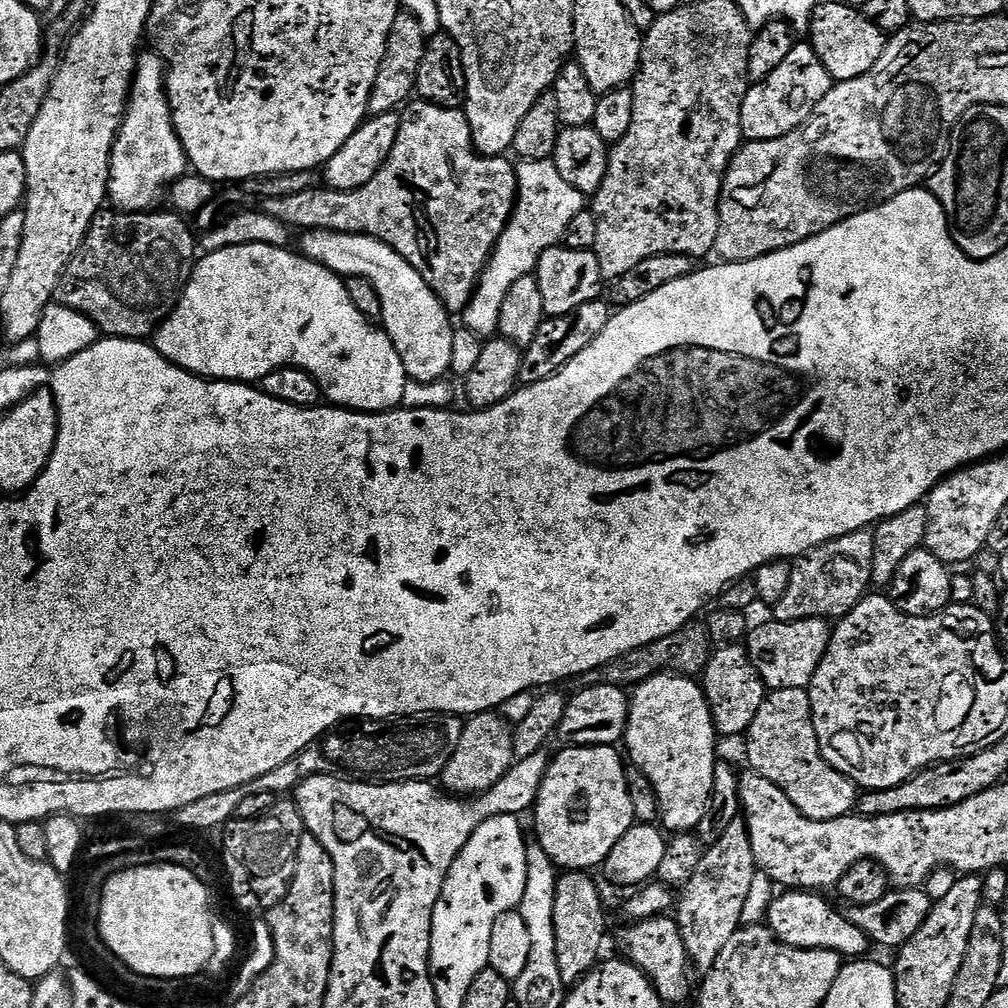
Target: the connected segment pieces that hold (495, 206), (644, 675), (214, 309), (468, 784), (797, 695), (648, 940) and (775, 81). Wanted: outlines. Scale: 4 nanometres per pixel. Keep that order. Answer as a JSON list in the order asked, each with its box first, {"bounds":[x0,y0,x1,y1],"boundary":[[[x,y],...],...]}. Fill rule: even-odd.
[{"bounds":[262,103,516,314],"boundary":[[[417,103],[400,125],[404,136],[408,136],[408,148],[394,146],[382,170],[378,170],[376,177],[366,182],[366,186],[349,192],[336,192],[327,186],[314,187],[302,194],[263,201],[262,211],[293,229],[321,228],[323,232],[345,232],[381,240],[402,254],[402,258],[422,274],[449,313],[460,314],[471,302],[480,276],[516,208],[516,168],[504,156],[481,156],[477,152],[472,142],[472,128],[459,107]]]},{"bounds":[574,622,714,689],"boundary":[[[689,622],[683,624],[678,630],[674,630],[674,634],[666,634],[666,638],[658,638],[646,646],[638,646],[627,652],[625,656],[611,660],[609,664],[603,664],[600,668],[583,672],[582,675],[575,677],[574,684],[576,684],[577,689],[592,688],[596,684],[635,686],[650,678],[665,674],[679,674],[696,678],[703,673],[713,651],[714,643],[708,635],[708,629],[705,628],[705,625],[700,622]]]},{"bounds":[154,244,410,412],"boundary":[[[235,244],[229,248],[223,248],[217,252],[201,255],[197,259],[192,277],[189,278],[184,294],[176,303],[175,310],[168,315],[155,329],[154,347],[157,352],[162,353],[171,364],[176,364],[182,370],[193,372],[195,376],[202,376],[209,380],[231,380],[233,382],[260,382],[266,374],[270,374],[276,368],[300,368],[310,373],[320,383],[323,399],[329,405],[346,408],[353,412],[391,412],[399,409],[405,403],[404,391],[410,385],[410,377],[402,358],[398,354],[396,345],[388,337],[388,333],[376,328],[360,313],[358,305],[352,301],[348,288],[343,279],[333,278],[329,275],[328,267],[308,259],[299,251],[288,252],[287,247],[276,248],[272,244]]]},{"bounds":[442,711,517,794],"boundary":[[[499,711],[477,712],[464,720],[462,738],[450,754],[442,773],[443,787],[452,794],[483,794],[510,771],[517,758],[514,750],[514,728]],[[472,792],[472,793],[464,793]]]},{"bounds":[744,687,860,821],"boundary":[[[788,687],[769,691],[745,732],[744,742],[749,769],[774,782],[804,817],[830,821],[855,811],[860,797],[857,785],[834,770],[821,754],[807,689]]]},{"bounds":[620,914,690,1006],"boundary":[[[665,914],[635,921],[627,926],[620,934],[623,946],[628,948],[627,959],[643,969],[664,1003],[672,1006],[684,1001],[690,994],[690,982],[686,974],[690,969],[690,957],[677,921]]]},{"bounds":[740,43,832,141],"boundary":[[[793,43],[786,62],[782,62],[782,66],[778,66],[770,78],[753,83],[744,96],[740,125],[745,137],[749,141],[773,140],[790,134],[796,128],[802,128],[804,123],[816,115],[822,98],[827,97],[832,87],[832,76],[812,49],[811,43]]]}]

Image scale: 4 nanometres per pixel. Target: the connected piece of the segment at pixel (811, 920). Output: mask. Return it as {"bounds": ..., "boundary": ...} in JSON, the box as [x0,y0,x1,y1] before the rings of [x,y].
{"bounds":[766,890,870,958],"boundary":[[[788,890],[783,893],[768,908],[768,917],[766,923],[781,940],[795,944],[798,948],[821,948],[822,950],[830,950],[831,952],[839,952],[844,958],[860,958],[870,947],[870,939],[858,926],[854,926],[854,922],[850,922],[847,915],[843,911],[835,912],[826,901],[823,895],[817,894],[812,890]]]}

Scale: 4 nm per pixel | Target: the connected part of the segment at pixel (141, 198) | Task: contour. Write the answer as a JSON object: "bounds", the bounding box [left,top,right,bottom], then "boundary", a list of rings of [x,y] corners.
{"bounds":[108,51,189,212],"boundary":[[[155,51],[139,53],[128,111],[120,125],[120,135],[112,147],[108,175],[108,194],[117,209],[125,212],[147,212],[155,209],[160,199],[177,180],[189,171],[188,153],[176,132],[172,108],[168,105],[166,65]]]}

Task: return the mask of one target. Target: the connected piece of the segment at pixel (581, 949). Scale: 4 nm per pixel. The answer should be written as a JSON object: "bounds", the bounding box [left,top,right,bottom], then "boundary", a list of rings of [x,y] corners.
{"bounds":[554,870,606,986],"boundary":[[[584,870],[565,871],[558,879],[554,900],[554,936],[562,980],[574,986],[597,967],[606,936],[604,904],[597,884]]]}

